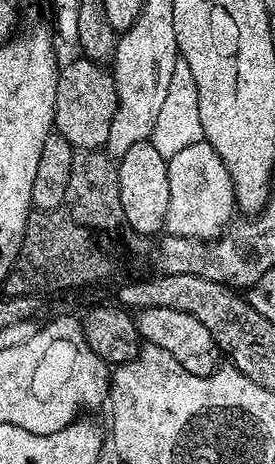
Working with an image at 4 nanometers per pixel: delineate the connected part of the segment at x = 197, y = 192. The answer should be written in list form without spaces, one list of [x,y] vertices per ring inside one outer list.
[[[205,139],[176,151],[166,162],[168,167],[168,215],[165,232],[171,237],[196,241],[213,241],[220,237],[236,213],[234,188],[224,167],[224,159]]]

